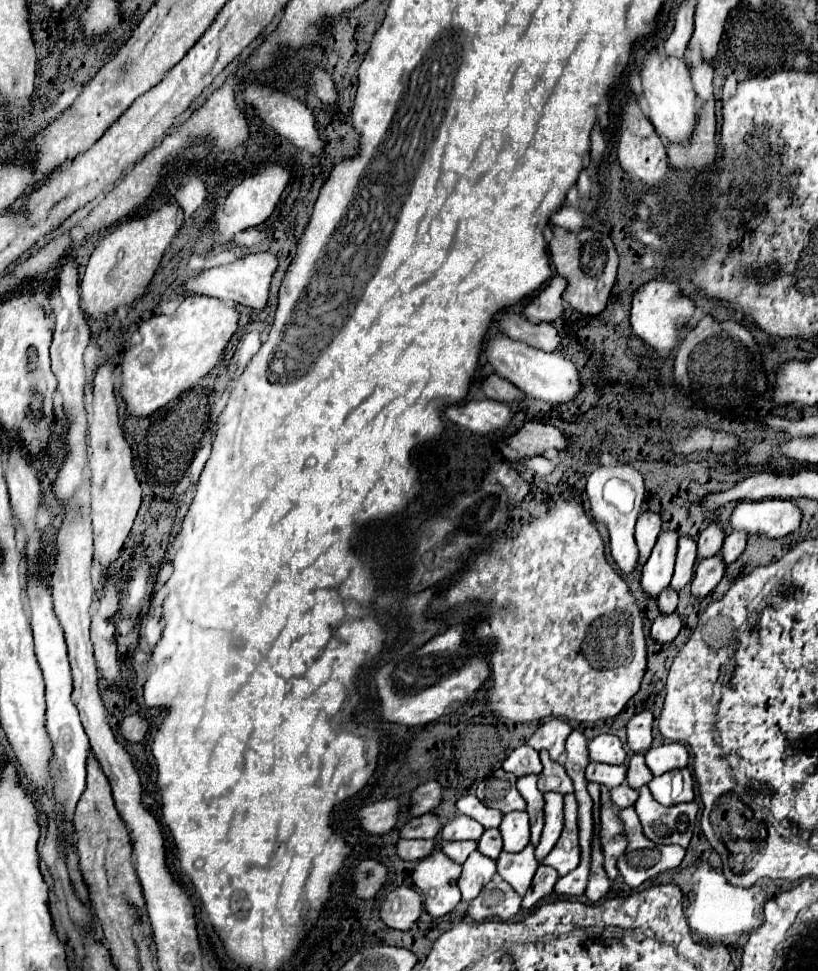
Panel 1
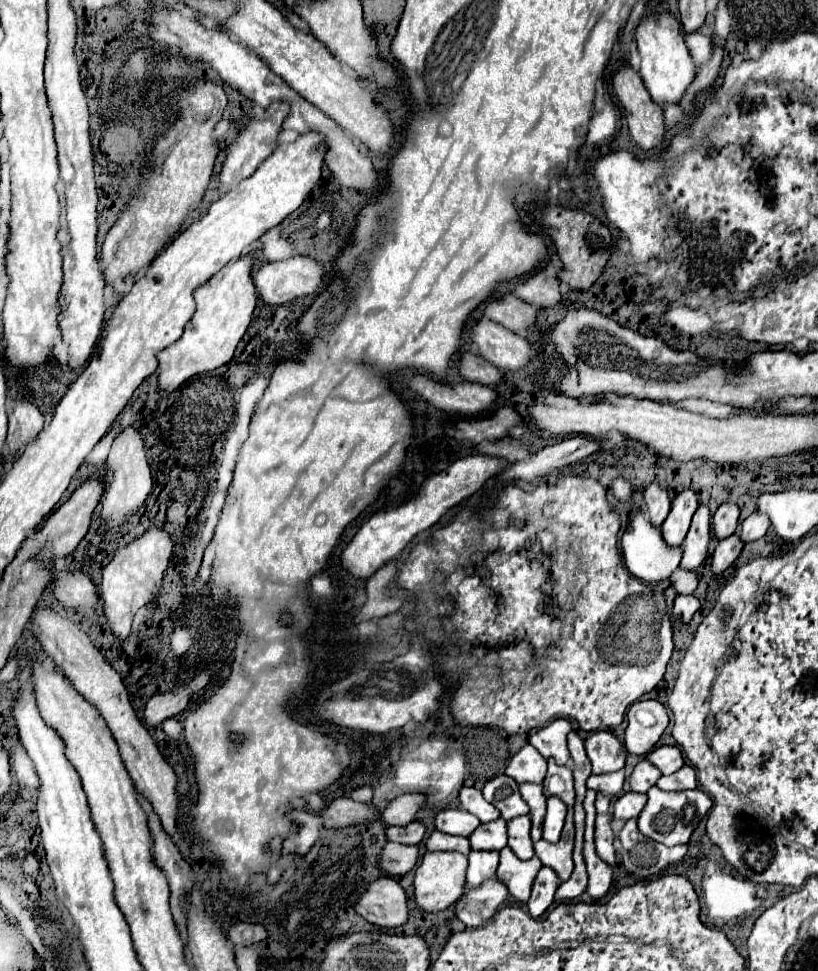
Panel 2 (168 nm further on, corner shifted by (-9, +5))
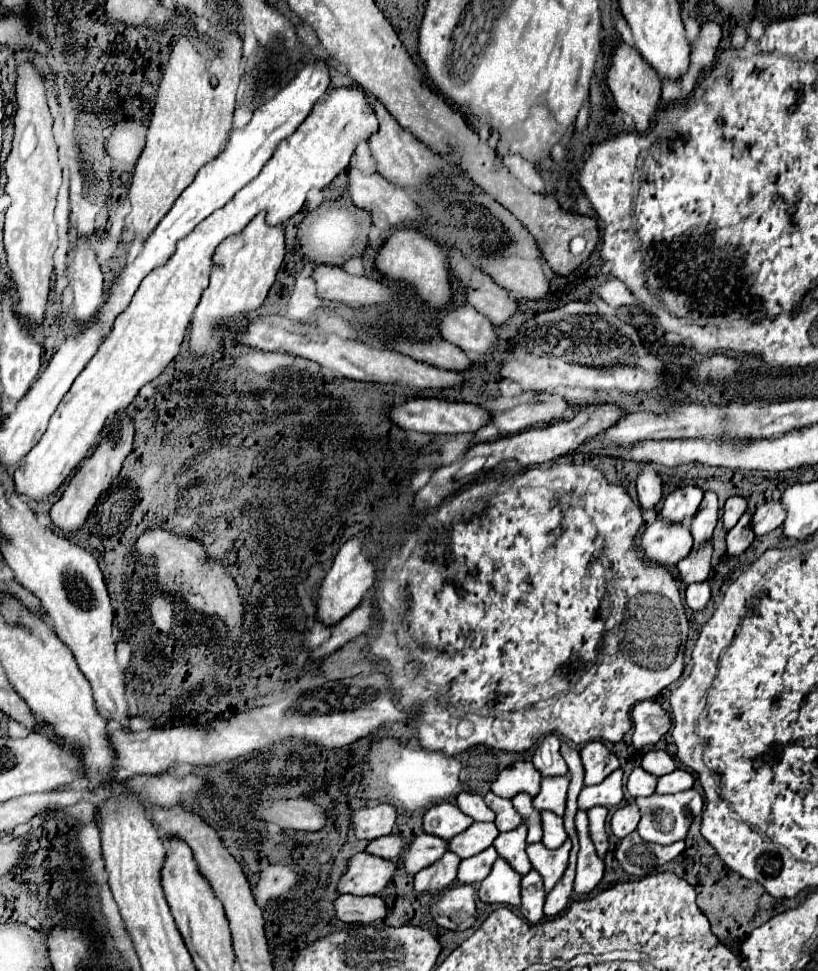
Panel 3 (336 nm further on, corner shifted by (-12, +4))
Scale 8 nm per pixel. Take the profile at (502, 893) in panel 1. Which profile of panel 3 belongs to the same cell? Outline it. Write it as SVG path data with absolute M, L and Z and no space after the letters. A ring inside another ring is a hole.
M457 885L443 891L435 905L431 907L431 915L437 925L453 931L465 931L473 927L477 919L477 893L471 885Z

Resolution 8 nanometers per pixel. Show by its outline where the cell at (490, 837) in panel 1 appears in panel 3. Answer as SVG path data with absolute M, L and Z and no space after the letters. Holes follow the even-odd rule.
M473 823L467 831L451 839L449 851L457 853L461 859L467 859L491 847L497 835L499 835L499 829L495 823Z

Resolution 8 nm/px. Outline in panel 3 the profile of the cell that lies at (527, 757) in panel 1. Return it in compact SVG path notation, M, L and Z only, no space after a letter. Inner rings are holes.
M517 759L511 767L503 769L491 785L491 791L499 797L513 797L521 791L527 791L531 797L539 793L541 771L533 767L529 759Z

